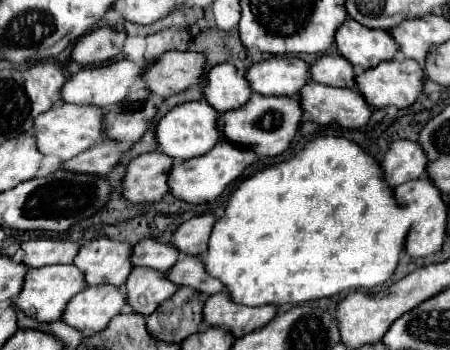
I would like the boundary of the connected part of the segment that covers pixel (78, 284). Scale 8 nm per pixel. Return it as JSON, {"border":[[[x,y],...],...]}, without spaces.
{"border":[[[74,264],[70,266],[44,266],[38,270],[28,270],[24,278],[24,288],[16,300],[16,306],[24,310],[28,316],[34,316],[42,322],[54,322],[64,314],[66,304],[86,288],[84,274]]]}

